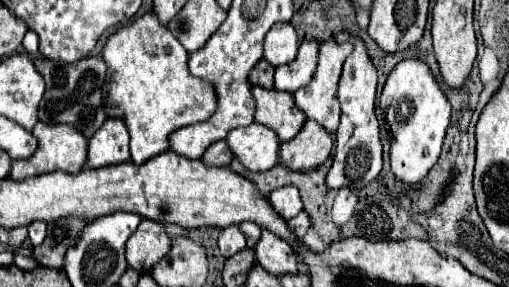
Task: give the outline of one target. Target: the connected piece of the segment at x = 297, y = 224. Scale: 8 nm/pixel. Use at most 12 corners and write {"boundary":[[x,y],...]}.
{"boundary":[[305,211],[289,219],[289,227],[303,237],[311,227],[311,217]]}

